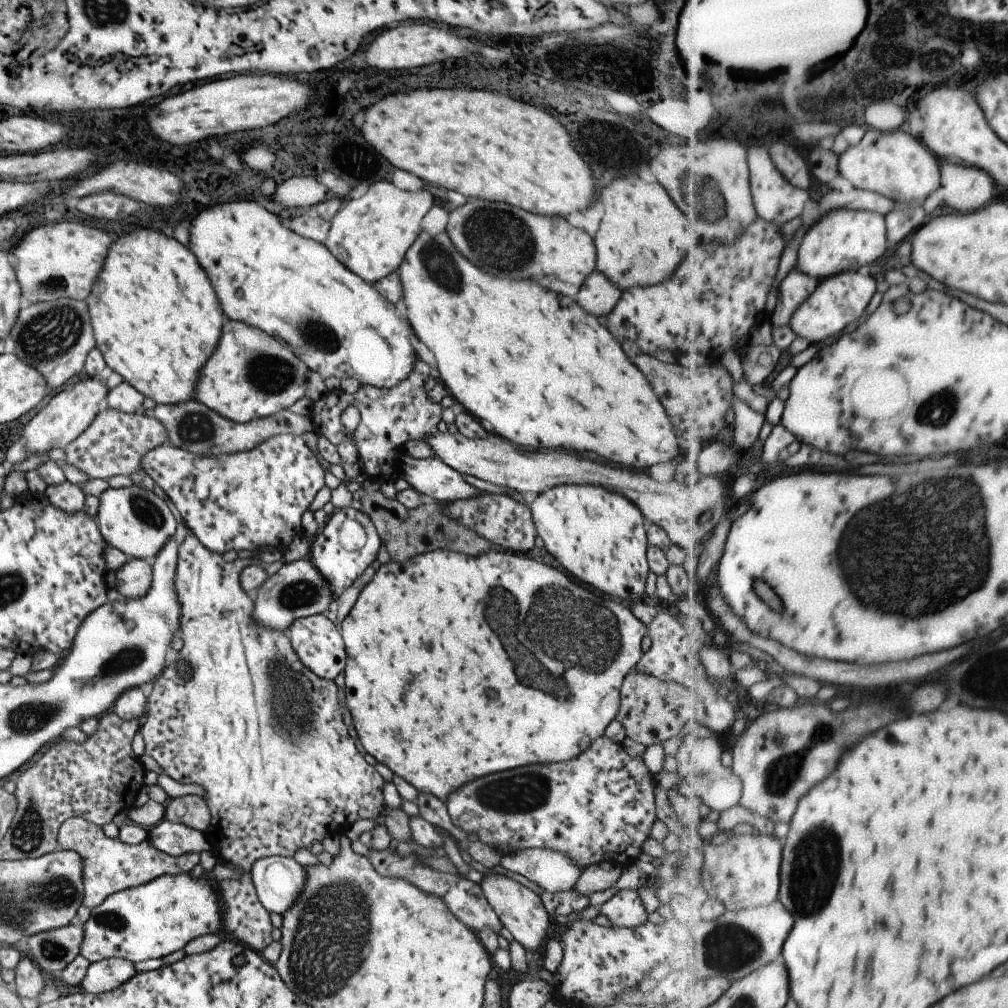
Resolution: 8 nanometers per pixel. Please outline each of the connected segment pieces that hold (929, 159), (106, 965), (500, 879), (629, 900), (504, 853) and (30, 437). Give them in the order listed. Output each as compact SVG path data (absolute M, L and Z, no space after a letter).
M908 130L865 132L858 144L849 147L841 156L841 175L857 189L873 191L895 198L899 205L925 198L941 186L940 158L918 136L911 136Z
M110 958L89 963L80 982L88 993L104 993L127 982L136 973L134 963L125 959Z
M499 873L483 875L479 886L489 906L491 906L495 914L499 917L502 926L509 930L511 936L525 950L536 951L541 946L541 942L545 942L545 938L549 938L547 926L549 926L550 916L545 911L539 895L535 894L533 890Z
M619 889L600 906L599 914L603 914L613 926L633 928L643 924L647 912L638 890Z
M507 843L495 846L501 868L523 875L547 892L563 892L573 888L584 871L573 859L546 848L512 849Z
M85 377L75 382L69 390L57 392L24 426L20 436L25 439L26 452L45 452L52 448L63 448L76 439L98 415L97 404L105 400L108 389L105 381Z

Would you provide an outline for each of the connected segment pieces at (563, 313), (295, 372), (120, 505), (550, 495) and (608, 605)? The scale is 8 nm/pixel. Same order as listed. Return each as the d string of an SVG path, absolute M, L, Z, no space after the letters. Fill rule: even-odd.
M445 231L435 234L435 236L420 232L413 244L407 248L397 272L399 282L401 282L405 310L407 310L407 320L411 324L411 330L415 332L415 336L433 354L439 374L438 382L444 386L448 395L453 399L455 407L472 417L475 416L487 432L498 435L516 446L525 446L525 444L529 446L531 444L531 450L563 448L563 450L573 450L573 452L579 452L579 454L593 452L597 458L601 458L605 462L613 462L613 464L619 464L619 466L625 466L625 468L633 470L647 470L647 468L651 468L653 464L659 464L659 462L669 462L669 466L674 471L682 466L680 458L673 458L673 456L680 457L680 454L677 454L677 438L673 436L669 418L667 418L663 406L659 404L659 400L655 398L656 394L651 390L652 386L632 363L632 360L622 351L619 342L603 326L597 323L595 317L577 306L574 300L564 300L557 294L537 286L537 282L531 282L531 280L495 278L491 274L483 274L479 268L471 266L471 262L467 262L453 248L453 244L447 238Z
M225 322L213 354L203 362L197 384L195 401L235 423L269 417L287 409L307 390L310 371L283 344L257 328L247 328L243 322Z
M133 484L125 488L107 487L101 492L94 521L105 544L120 550L129 559L148 561L158 554L169 538L173 537L178 524L165 501L157 498L152 491L143 490Z
M561 485L537 495L528 506L543 548L573 578L611 598L640 600L648 569L643 515L628 498L599 486Z
M492 548L479 554L479 556L471 557L465 554L460 554L454 551L449 551L446 549L436 549L427 553L422 553L418 556L413 556L410 560L403 562L393 562L388 561L377 568L374 572L371 580L361 589L359 592L353 607L344 618L341 623L341 633L346 661L344 669L342 670L344 676L344 692L345 701L344 706L350 714L353 728L356 730L356 734L359 738L361 746L364 748L365 752L373 756L376 762L384 764L391 770L392 774L396 774L416 788L417 792L424 792L432 794L435 798L440 801L445 802L447 795L453 793L453 790L457 790L461 784L465 782L471 782L473 778L479 778L479 776L487 776L487 774L493 774L493 772L501 772L501 770L509 770L509 768L515 768L515 766L523 766L523 764L547 764L547 762L561 762L568 761L575 758L578 754L581 754L596 738L599 738L604 734L605 727L613 720L617 719L618 706L620 705L620 686L622 680L627 676L631 670L633 670L636 662L641 656L641 648L639 647L641 638L646 635L646 626L621 602L615 602L615 600L609 600L609 598L603 598L595 592L591 592L589 588L585 586L579 586L577 582L573 582L571 578L567 578L563 572L559 572L555 568L542 564L541 562L536 562L524 556L523 552L512 553L511 551L493 550ZM527 660L533 660L537 672L533 676L533 672L527 676L525 672L521 672L517 676L517 668L519 670L525 670L521 666L521 662L529 664Z

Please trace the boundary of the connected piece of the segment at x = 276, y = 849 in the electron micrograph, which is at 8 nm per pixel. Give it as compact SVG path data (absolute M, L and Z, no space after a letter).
M185 536L177 548L176 567L173 577L173 588L179 605L178 629L183 645L178 652L173 652L167 660L163 670L151 681L151 693L147 696L146 707L143 714L139 732L144 740L144 754L151 757L156 766L170 779L182 785L199 784L204 788L204 801L207 803L210 819L207 828L202 832L205 840L211 845L210 851L223 864L240 866L245 874L237 880L223 879L219 881L217 894L222 912L222 930L231 934L236 942L241 942L257 953L260 953L271 941L271 923L269 912L265 910L257 898L254 886L250 879L251 865L260 858L279 855L292 857L297 848L303 846L310 848L313 840L322 841L324 836L341 836L355 822L355 820L379 821L383 812L382 786L384 781L369 765L363 756L357 752L353 740L347 733L347 727L341 719L340 703L337 701L337 690L333 679L322 679L313 674L295 654L288 636L283 631L269 629L263 625L256 625L249 614L253 610L253 597L250 597L238 583L240 571L251 565L249 558L235 559L225 562L221 555L213 554L205 546L195 540L195 536Z

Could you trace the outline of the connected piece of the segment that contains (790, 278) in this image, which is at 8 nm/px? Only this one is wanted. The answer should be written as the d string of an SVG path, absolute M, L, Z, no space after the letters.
M797 266L784 278L784 282L780 284L779 292L781 296L778 298L776 309L773 312L773 326L783 326L790 324L791 317L796 311L796 308L801 306L802 302L817 288L819 280L807 273L801 272Z

